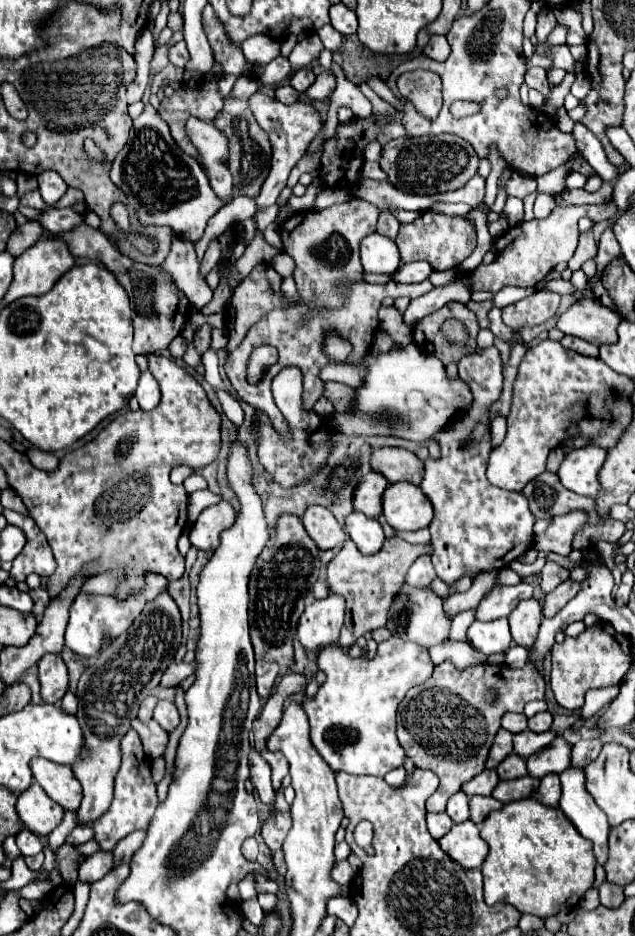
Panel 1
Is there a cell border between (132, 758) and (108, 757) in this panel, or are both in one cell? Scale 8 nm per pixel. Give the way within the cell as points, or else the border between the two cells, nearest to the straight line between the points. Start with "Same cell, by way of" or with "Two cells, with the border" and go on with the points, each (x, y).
Two cells, with the border (106, 812), (111, 807), (115, 790), (115, 777), (122, 763), (120, 744), (127, 731), (132, 728)

